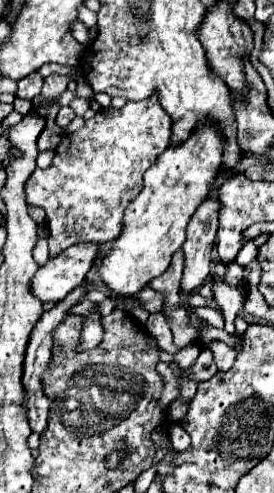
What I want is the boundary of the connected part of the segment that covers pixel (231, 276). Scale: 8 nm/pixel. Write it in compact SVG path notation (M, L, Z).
M233 261L228 265L225 281L232 286L238 286L243 279L243 272L244 269Z

